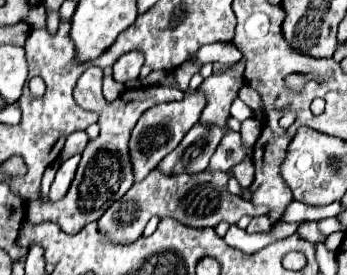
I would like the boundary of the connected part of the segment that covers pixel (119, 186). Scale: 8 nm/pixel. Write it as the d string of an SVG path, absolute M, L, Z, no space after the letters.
M91 66L83 72L75 86L75 102L81 108L93 110L99 114L101 132L95 140L89 140L87 148L83 150L73 184L61 200L57 200L57 202L49 202L49 200L47 202L43 202L43 200L29 202L29 206L33 206L33 224L55 222L61 226L63 232L77 234L77 232L81 232L81 228L85 228L85 224L99 220L103 216L103 212L133 186L133 164L131 164L127 144L129 144L131 130L135 128L139 116L147 108L155 106L159 102L173 102L173 100L183 98L183 94L173 86L149 86L149 88L125 90L113 104L105 104L102 79L103 71L101 68Z

